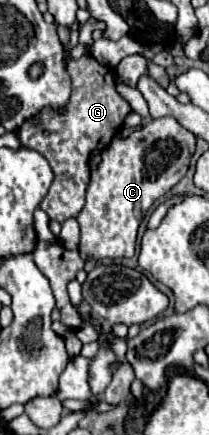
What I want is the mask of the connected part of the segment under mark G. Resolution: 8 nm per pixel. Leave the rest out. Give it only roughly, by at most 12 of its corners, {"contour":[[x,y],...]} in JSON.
{"contour":[[68,58],[70,112],[20,144],[40,152],[54,182],[40,208],[78,216],[88,160],[110,144],[130,112],[112,68]]}

